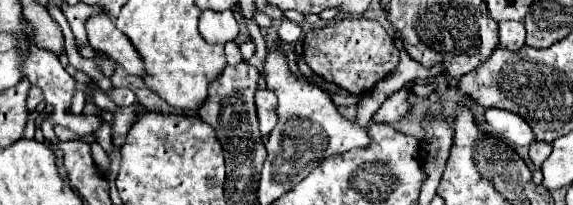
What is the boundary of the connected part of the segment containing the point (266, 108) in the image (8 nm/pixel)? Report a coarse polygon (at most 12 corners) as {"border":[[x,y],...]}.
{"border":[[257,90],[259,132],[267,136],[277,122],[277,96]]}

